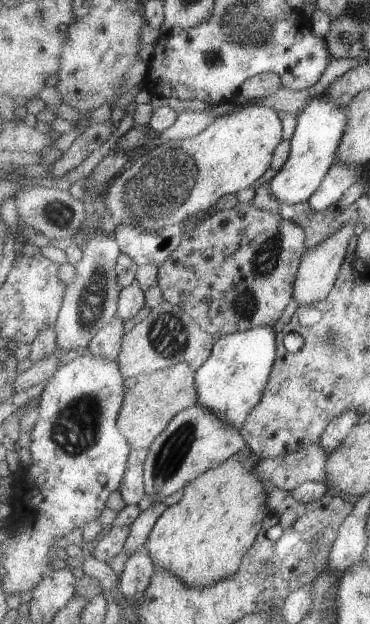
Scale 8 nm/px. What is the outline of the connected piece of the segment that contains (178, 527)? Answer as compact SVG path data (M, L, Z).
M247 447L218 468L207 470L202 476L187 484L180 501L165 510L146 543L146 548L158 568L165 568L175 576L181 576L185 584L191 588L213 586L225 580L227 576L239 572L243 558L253 548L269 512L267 500L271 489L267 482L263 482L255 474L255 466L259 462L261 456Z

